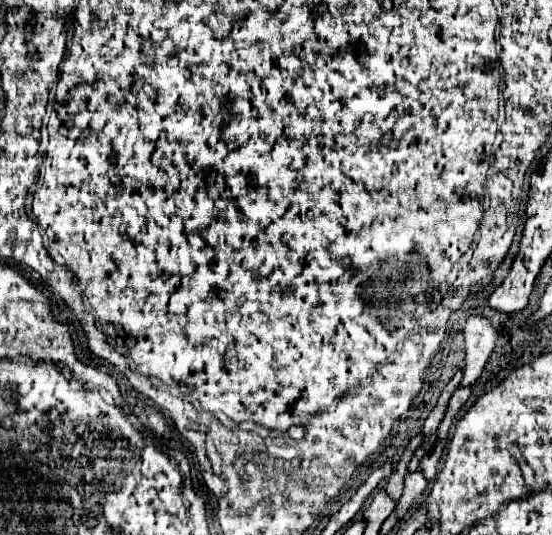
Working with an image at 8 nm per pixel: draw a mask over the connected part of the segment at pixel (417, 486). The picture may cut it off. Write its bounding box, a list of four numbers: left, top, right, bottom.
[394,471,428,519]

